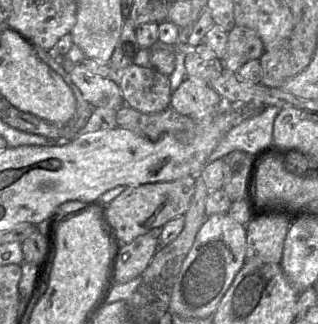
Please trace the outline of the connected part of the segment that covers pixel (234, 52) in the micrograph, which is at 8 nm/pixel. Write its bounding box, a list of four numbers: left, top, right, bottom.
[222,25,264,73]

